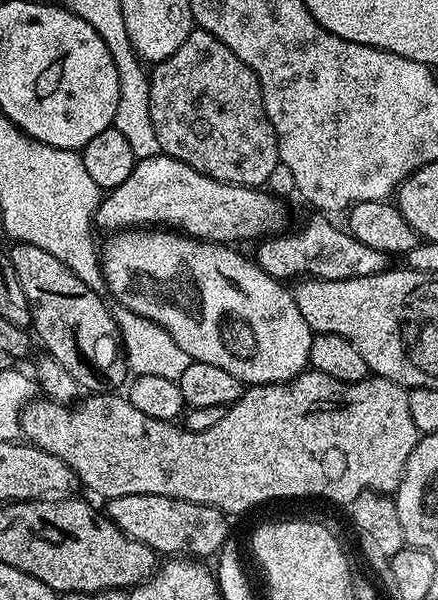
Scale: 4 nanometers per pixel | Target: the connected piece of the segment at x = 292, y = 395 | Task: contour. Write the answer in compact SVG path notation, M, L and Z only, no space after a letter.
M306 369L288 383L249 385L236 403L225 408L223 421L203 433L147 417L117 393L89 393L84 397L76 406L38 398L21 413L21 435L34 447L63 461L74 471L78 484L94 491L101 501L132 495L171 497L214 507L229 517L268 499L322 495L333 503L348 505L364 491L392 496L403 481L407 457L411 457L419 438L408 405L409 391L380 377L344 383L327 377L327 373Z

